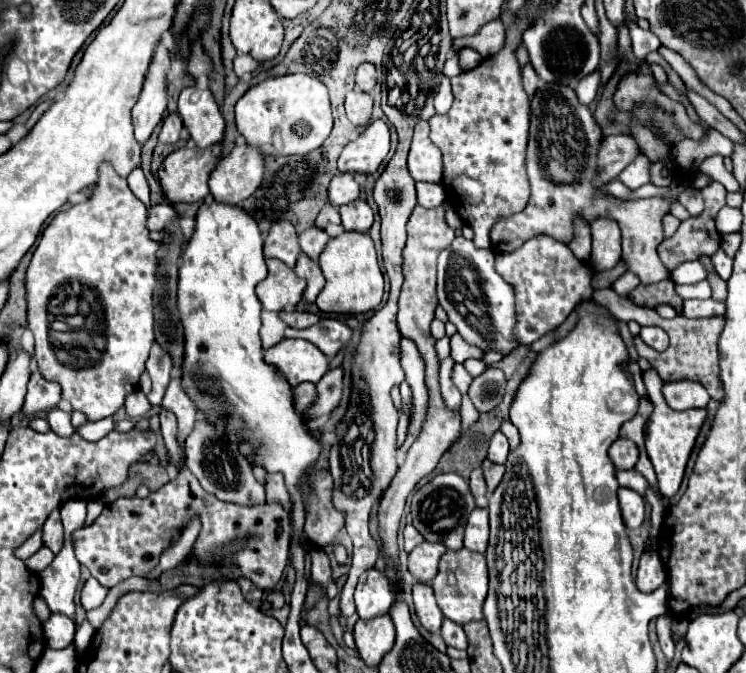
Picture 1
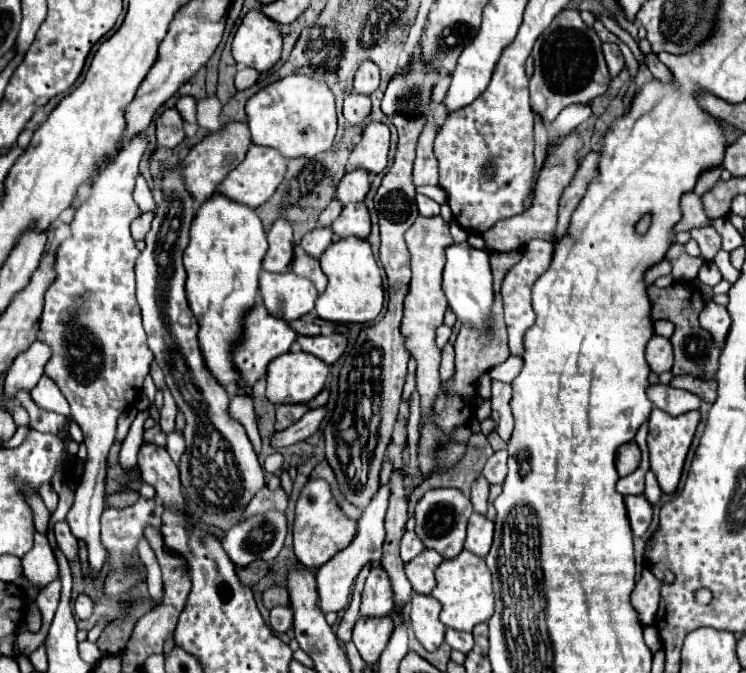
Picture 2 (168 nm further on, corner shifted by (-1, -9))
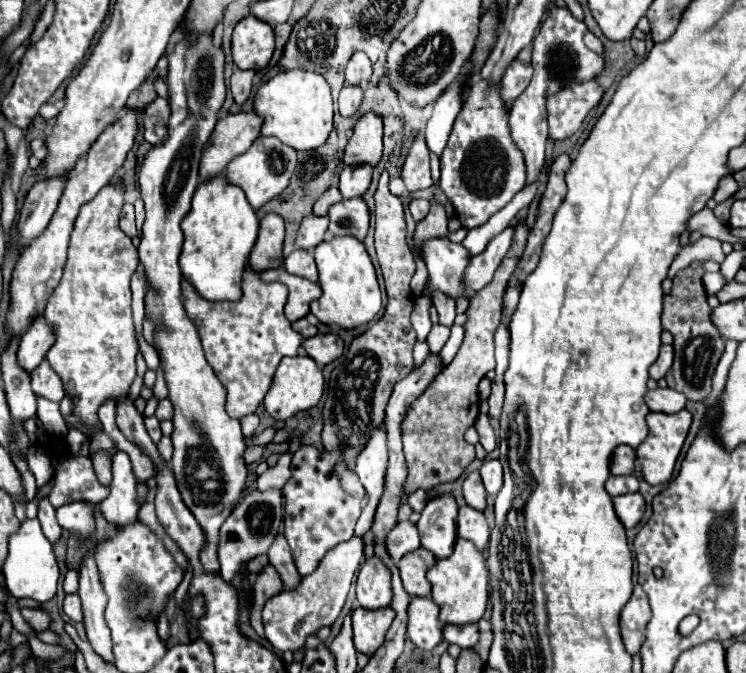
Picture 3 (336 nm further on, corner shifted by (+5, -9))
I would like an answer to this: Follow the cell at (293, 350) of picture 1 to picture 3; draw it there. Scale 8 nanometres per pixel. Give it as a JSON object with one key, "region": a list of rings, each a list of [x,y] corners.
{"region":[[[307,355],[281,359],[281,363],[275,371],[275,377],[273,377],[273,387],[265,397],[265,409],[275,421],[287,421],[293,415],[315,407],[323,395],[323,385],[325,385],[325,381],[323,381],[321,369],[317,367],[317,363],[313,359],[307,359]]]}

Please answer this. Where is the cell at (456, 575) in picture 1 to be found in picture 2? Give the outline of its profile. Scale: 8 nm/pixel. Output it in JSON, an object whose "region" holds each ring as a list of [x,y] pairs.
{"region":[[[461,551],[455,559],[443,561],[437,571],[437,587],[433,589],[433,597],[441,603],[441,623],[445,627],[457,631],[471,631],[477,623],[485,623],[493,613],[493,591],[491,591],[491,573],[485,565],[485,559]]]}

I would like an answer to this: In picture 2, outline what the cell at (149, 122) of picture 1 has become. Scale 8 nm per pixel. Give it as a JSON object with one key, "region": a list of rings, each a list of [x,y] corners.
{"region":[[[147,131],[131,137],[117,151],[113,161],[109,161],[93,179],[89,197],[77,207],[75,219],[71,221],[71,235],[59,245],[55,257],[55,281],[45,291],[45,307],[39,325],[39,339],[51,347],[51,357],[45,365],[45,375],[51,377],[65,399],[71,405],[71,417],[77,421],[85,435],[87,445],[87,465],[81,483],[75,491],[75,501],[67,513],[67,523],[77,539],[83,539],[89,547],[89,567],[91,575],[99,575],[105,563],[105,549],[99,539],[99,517],[105,509],[105,475],[107,475],[107,453],[117,433],[117,419],[127,411],[131,401],[141,395],[143,379],[149,375],[153,353],[147,347],[147,333],[141,325],[141,307],[135,299],[135,261],[141,251],[131,237],[129,225],[141,215],[133,199],[133,177],[139,173],[139,161],[149,145]]]}

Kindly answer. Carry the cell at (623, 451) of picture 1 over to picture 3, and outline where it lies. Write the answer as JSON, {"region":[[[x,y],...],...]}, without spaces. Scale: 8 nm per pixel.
{"region":[[[619,445],[613,451],[611,473],[613,475],[631,475],[635,471],[635,451],[629,445]]]}

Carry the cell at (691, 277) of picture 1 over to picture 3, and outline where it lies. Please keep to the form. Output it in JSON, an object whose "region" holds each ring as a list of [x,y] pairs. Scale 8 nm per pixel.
{"region":[[[705,273],[705,289],[709,295],[717,295],[725,283],[727,281],[721,273]]]}

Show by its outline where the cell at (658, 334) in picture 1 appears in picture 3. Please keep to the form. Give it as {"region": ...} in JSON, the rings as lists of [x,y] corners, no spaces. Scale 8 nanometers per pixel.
{"region":[[[663,345],[657,361],[649,367],[649,377],[653,377],[655,381],[665,377],[665,373],[671,369],[671,363],[673,363],[673,347],[671,345]]]}

